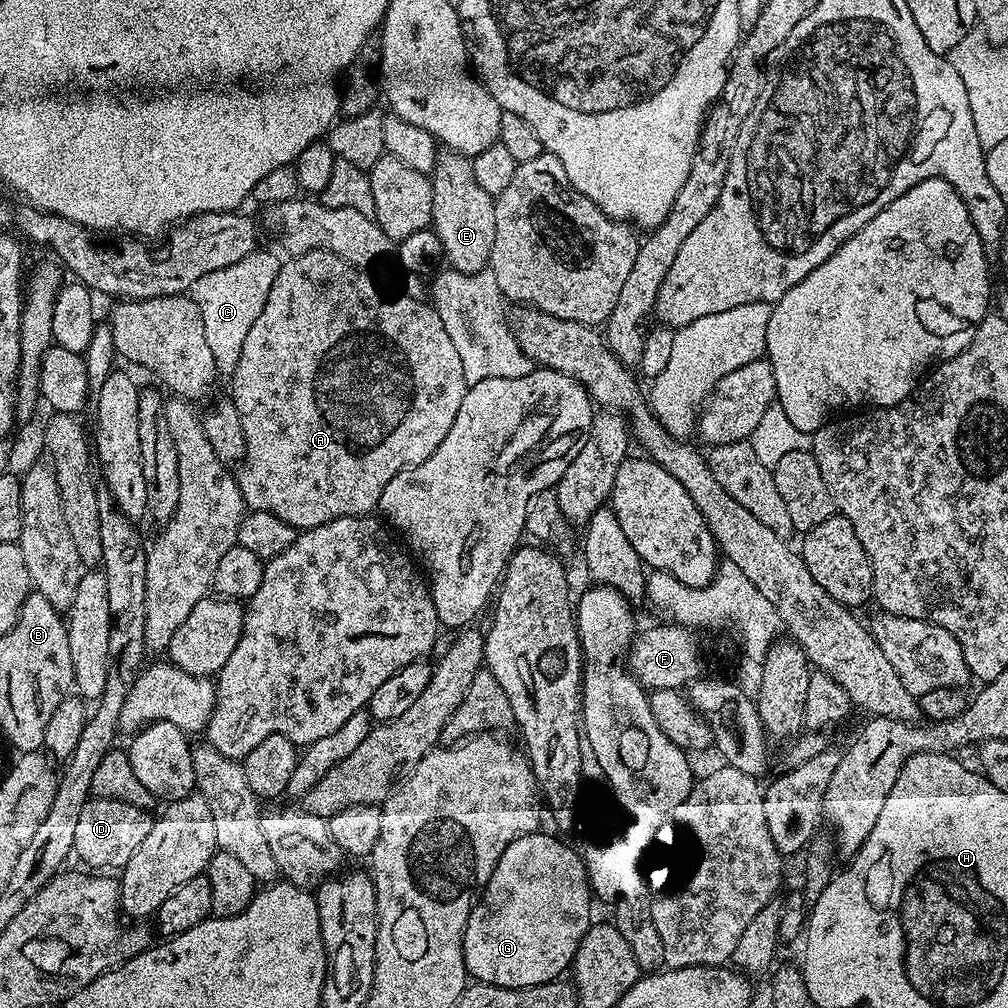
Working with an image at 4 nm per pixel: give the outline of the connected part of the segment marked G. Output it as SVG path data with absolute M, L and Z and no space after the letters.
M544 830L531 832L528 836L523 836L514 842L510 842L510 846L506 846L502 858L498 858L498 866L494 866L494 874L490 874L488 884L479 893L476 903L472 905L472 913L466 922L466 930L464 931L464 961L466 962L468 975L473 981L508 988L534 987L555 981L557 978L563 977L571 969L572 960L576 957L578 946L594 923L594 917L592 917L594 897L591 888L588 887L588 875L584 869L581 853L577 849L575 852L574 849L567 848L562 841L555 840L552 836L547 836L546 832Z

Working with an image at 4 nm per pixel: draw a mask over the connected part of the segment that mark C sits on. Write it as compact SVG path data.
M257 250L232 266L222 266L220 270L214 270L212 274L206 274L194 282L190 295L200 305L206 342L210 346L210 354L214 354L216 370L221 377L230 378L234 374L238 357L242 354L242 342L246 342L246 333L250 331L250 326L254 326L254 318L262 314L262 306L266 306L266 297L270 294L270 286L274 286L274 278L278 278L281 263L281 257L276 257L274 253Z

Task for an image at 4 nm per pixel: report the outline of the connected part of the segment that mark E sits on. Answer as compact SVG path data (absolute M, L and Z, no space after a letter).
M437 151L434 170L430 173L432 181L432 223L438 242L442 242L444 260L459 272L480 272L489 267L488 259L494 246L494 206L496 201L474 179L474 166L471 159L460 152Z

